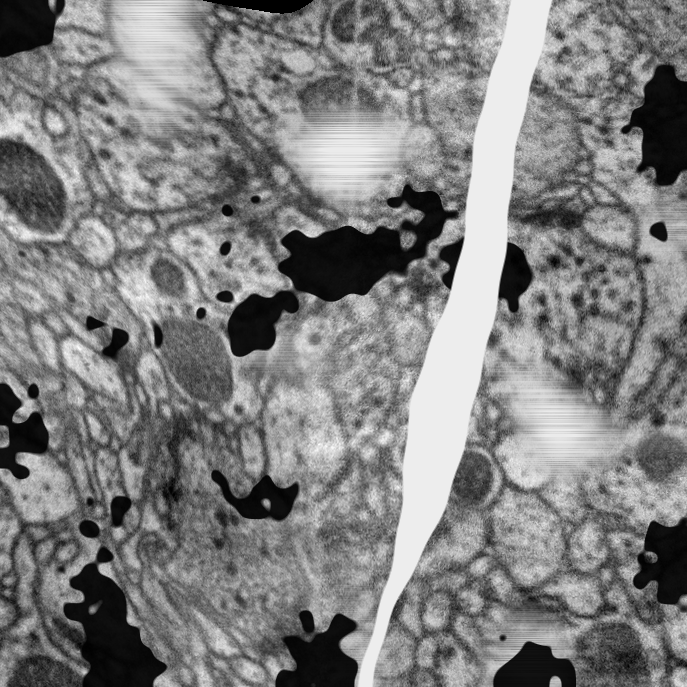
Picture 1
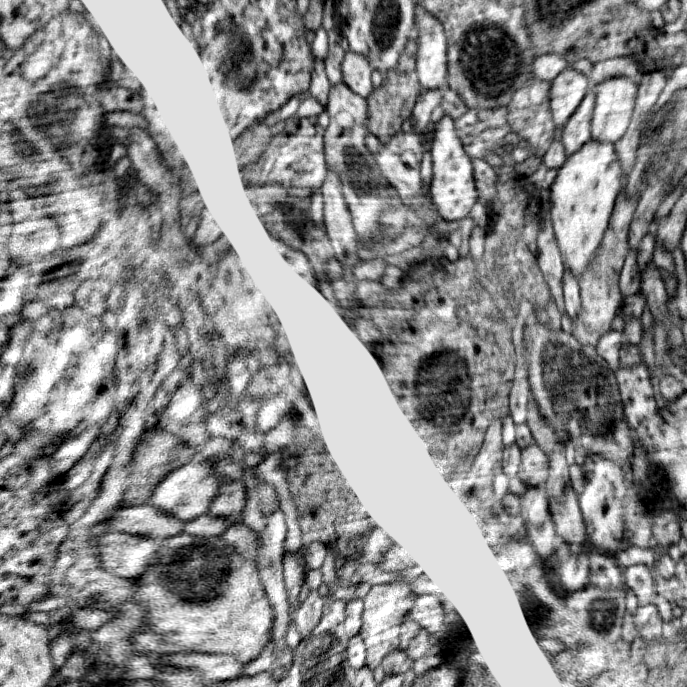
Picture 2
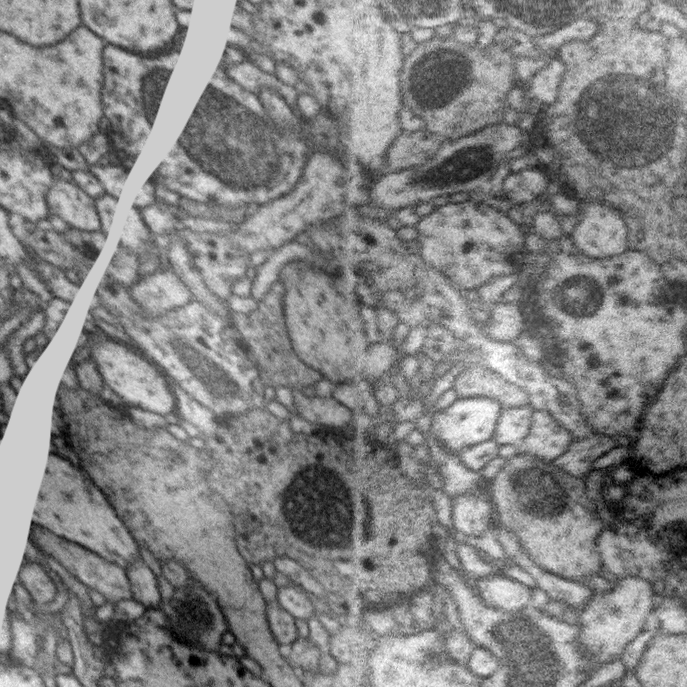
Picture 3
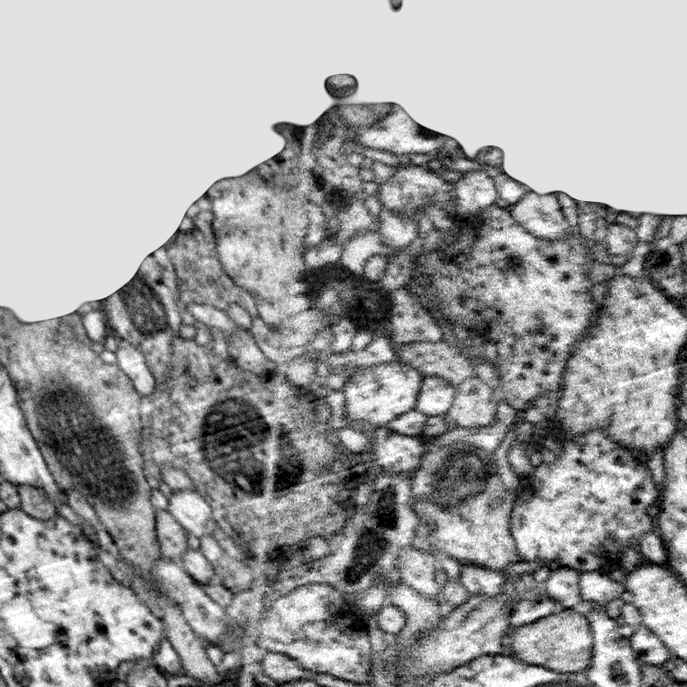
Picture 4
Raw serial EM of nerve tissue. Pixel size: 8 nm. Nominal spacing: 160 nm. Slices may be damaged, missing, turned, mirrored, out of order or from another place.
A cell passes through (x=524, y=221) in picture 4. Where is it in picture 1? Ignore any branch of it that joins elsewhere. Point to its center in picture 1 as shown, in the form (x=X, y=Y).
(x=615, y=226)

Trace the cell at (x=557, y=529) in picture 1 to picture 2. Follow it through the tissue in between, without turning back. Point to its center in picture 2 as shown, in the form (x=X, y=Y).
(x=207, y=593)

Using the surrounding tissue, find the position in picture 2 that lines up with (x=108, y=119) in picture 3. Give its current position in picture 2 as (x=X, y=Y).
(x=289, y=14)

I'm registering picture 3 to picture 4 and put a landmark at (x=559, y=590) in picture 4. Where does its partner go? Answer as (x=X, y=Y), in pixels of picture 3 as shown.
(x=669, y=611)

